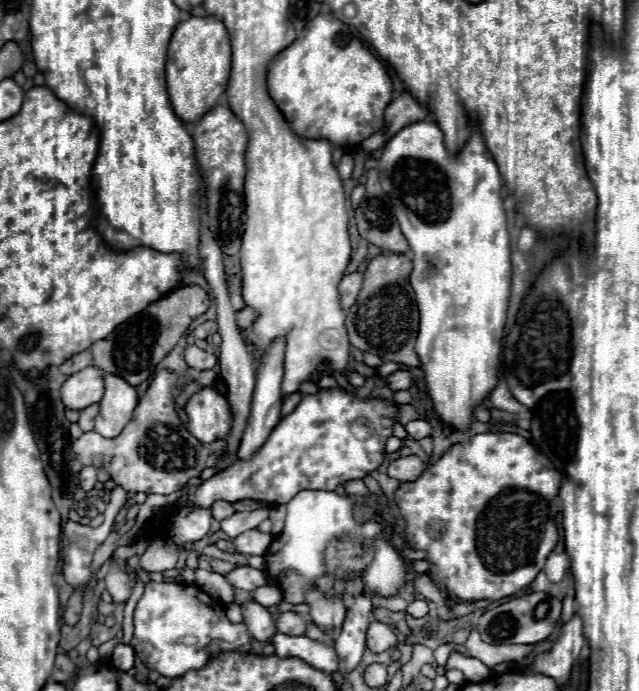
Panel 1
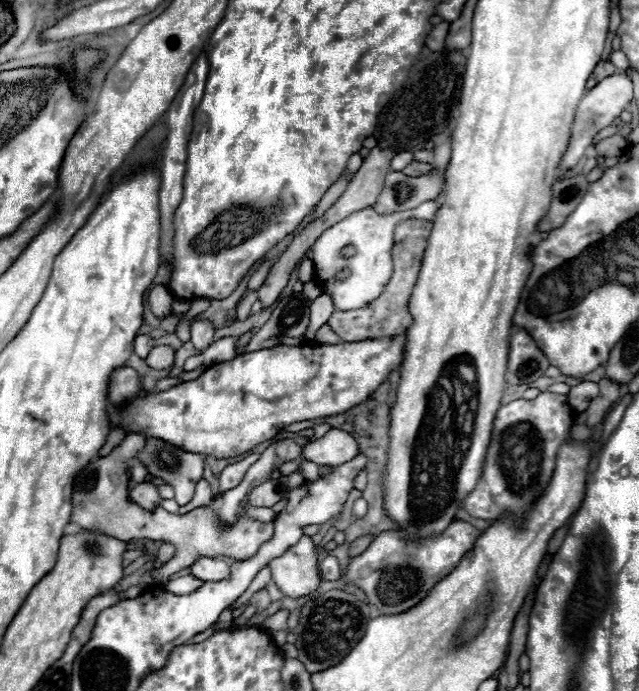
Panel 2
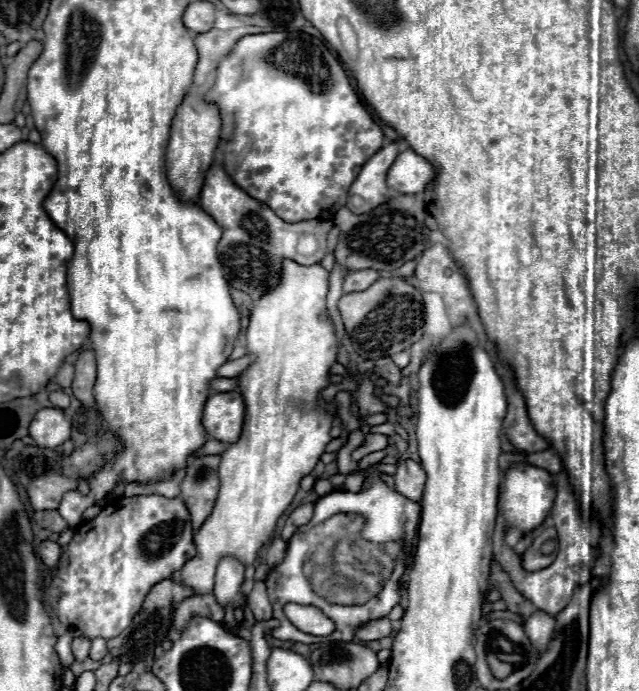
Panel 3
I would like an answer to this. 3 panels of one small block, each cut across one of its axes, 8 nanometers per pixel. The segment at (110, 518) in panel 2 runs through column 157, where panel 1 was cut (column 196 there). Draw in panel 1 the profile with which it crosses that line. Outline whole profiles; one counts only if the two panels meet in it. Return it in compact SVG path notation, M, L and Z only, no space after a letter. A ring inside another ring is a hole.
M180 508L178 512L172 514L172 524L170 524L170 534L172 540L178 546L184 546L188 542L196 542L204 538L210 530L212 514L210 510L204 508ZM196 570L196 580L194 584L210 594L216 600L222 600L224 604L230 604L234 600L234 588L228 584L228 580L222 574L206 572L206 570Z

